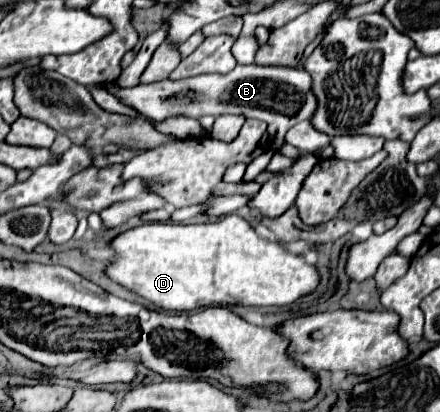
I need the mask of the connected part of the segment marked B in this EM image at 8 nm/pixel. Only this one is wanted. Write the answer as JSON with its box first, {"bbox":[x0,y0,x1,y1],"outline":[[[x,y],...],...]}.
{"bbox":[105,63,317,151],"outline":[[[257,63],[237,65],[227,75],[211,73],[211,75],[197,75],[197,77],[187,77],[187,79],[179,79],[179,81],[165,79],[165,81],[147,83],[147,85],[141,83],[137,87],[129,87],[129,89],[123,89],[123,87],[117,87],[117,85],[109,83],[109,85],[105,85],[105,89],[109,93],[113,93],[123,105],[133,107],[135,111],[139,111],[139,115],[147,117],[149,121],[163,121],[163,119],[173,117],[173,115],[187,115],[187,117],[199,119],[203,115],[219,117],[219,115],[227,115],[227,113],[233,113],[233,115],[241,115],[243,113],[247,119],[261,119],[261,121],[267,123],[269,143],[271,143],[271,147],[275,151],[283,145],[285,133],[293,125],[301,123],[305,119],[311,119],[313,111],[317,109],[317,99],[315,99],[313,89],[311,89],[311,75],[307,71],[297,69],[297,67],[265,67],[265,65],[257,65]]]}

